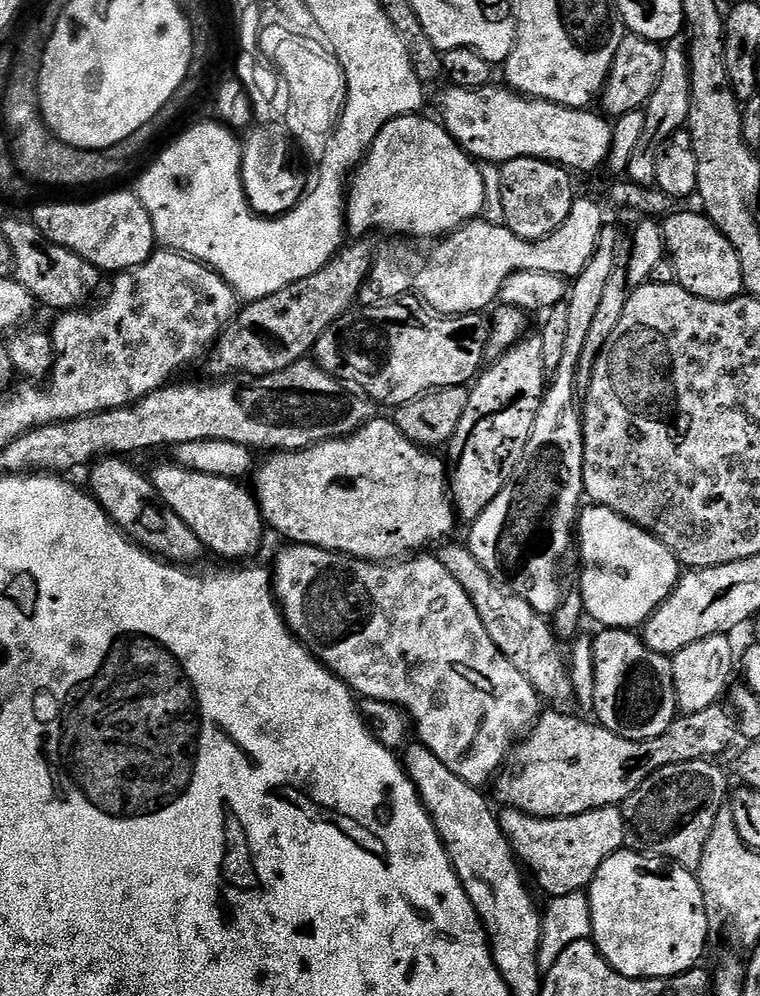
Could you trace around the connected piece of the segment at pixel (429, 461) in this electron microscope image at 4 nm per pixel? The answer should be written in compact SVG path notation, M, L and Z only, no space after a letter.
M373 418L368 423L363 424L358 431L349 436L343 436L337 440L327 440L321 444L315 444L309 448L299 450L276 450L271 453L272 456L264 465L257 467L254 472L256 476L256 488L254 495L257 504L260 506L260 512L264 516L265 525L272 528L280 536L285 536L285 541L294 544L309 544L315 548L321 548L327 552L341 552L344 556L353 556L359 560L374 560L377 562L396 562L401 558L411 557L413 554L423 553L433 544L439 545L447 541L448 536L458 525L458 517L450 495L450 472L446 467L445 461L440 460L435 451L421 448L419 444L410 442L402 430L391 419L379 420Z

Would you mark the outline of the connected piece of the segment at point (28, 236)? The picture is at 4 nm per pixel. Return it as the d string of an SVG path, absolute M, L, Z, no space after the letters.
M8 220L2 228L2 235L10 244L14 279L30 293L37 305L56 308L57 313L70 312L87 305L102 279L100 269L78 258L78 254L50 242L36 229L35 224L24 220Z

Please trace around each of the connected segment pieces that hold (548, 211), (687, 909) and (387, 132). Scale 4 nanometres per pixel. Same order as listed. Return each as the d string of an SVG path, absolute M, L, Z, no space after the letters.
M514 158L510 162L499 165L500 172L500 208L504 211L502 223L518 238L541 240L566 218L570 218L572 203L578 199L578 192L572 189L573 173L558 164L538 158Z
M615 852L594 874L586 889L593 944L618 974L635 980L677 976L701 963L708 944L708 915L695 871L646 856Z
M413 114L410 116L399 116L394 118L386 126L382 126L382 130L378 134L378 138L374 138L374 142L370 146L370 150L364 155L364 161L360 163L360 167L356 169L350 180L350 191L346 196L346 228L349 233L353 232L353 237L364 238L369 234L367 232L393 232L396 236L417 236L420 240L435 241L441 236L447 236L453 232L455 228L460 228L464 224L468 224L472 220L477 219L481 215L480 212L484 208L484 176L480 173L481 165L473 160L459 144L456 139L447 132L440 123L439 119L432 118L427 120L424 114Z

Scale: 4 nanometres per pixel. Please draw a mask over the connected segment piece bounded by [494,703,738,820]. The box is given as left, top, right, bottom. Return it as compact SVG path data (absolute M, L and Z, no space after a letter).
M723 703L710 706L706 710L685 712L666 726L666 734L658 738L631 740L622 738L606 730L599 722L587 724L574 716L566 716L562 710L544 710L536 718L530 731L513 747L505 765L495 777L496 796L501 805L516 808L531 816L540 816L543 820L558 820L561 816L577 816L592 812L595 808L615 808L625 800L658 770L674 766L678 762L695 760L715 761L738 737L738 720Z

